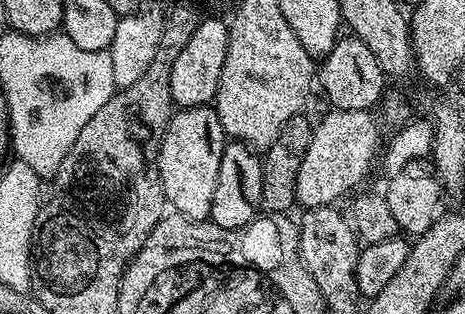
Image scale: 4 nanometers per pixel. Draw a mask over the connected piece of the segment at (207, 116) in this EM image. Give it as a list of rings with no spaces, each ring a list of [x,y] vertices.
[[[212,107],[183,108],[174,111],[171,122],[165,131],[161,148],[157,151],[157,165],[159,178],[163,182],[165,199],[168,207],[173,208],[178,217],[190,222],[205,222],[211,214],[211,198],[215,198],[215,182],[219,182],[219,162],[223,158],[223,150],[227,137],[223,126],[219,122],[216,111]]]

